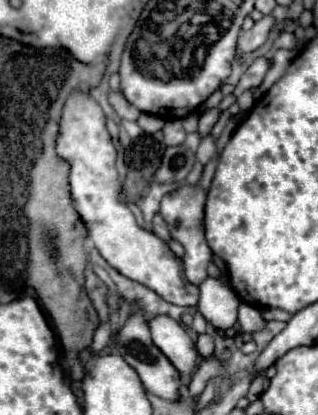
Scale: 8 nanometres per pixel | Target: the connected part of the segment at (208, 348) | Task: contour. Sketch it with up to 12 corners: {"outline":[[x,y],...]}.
{"outline":[[200,334],[196,348],[202,356],[214,352],[214,338]]}

